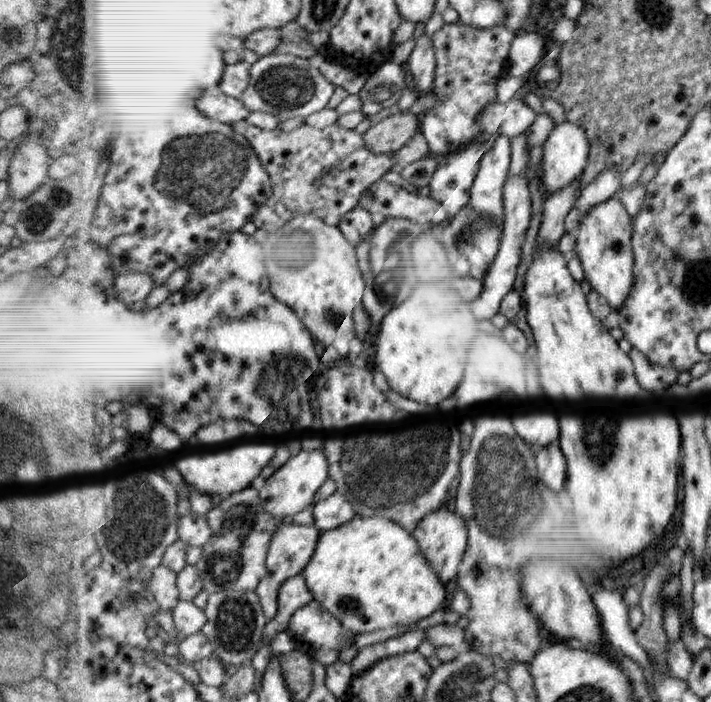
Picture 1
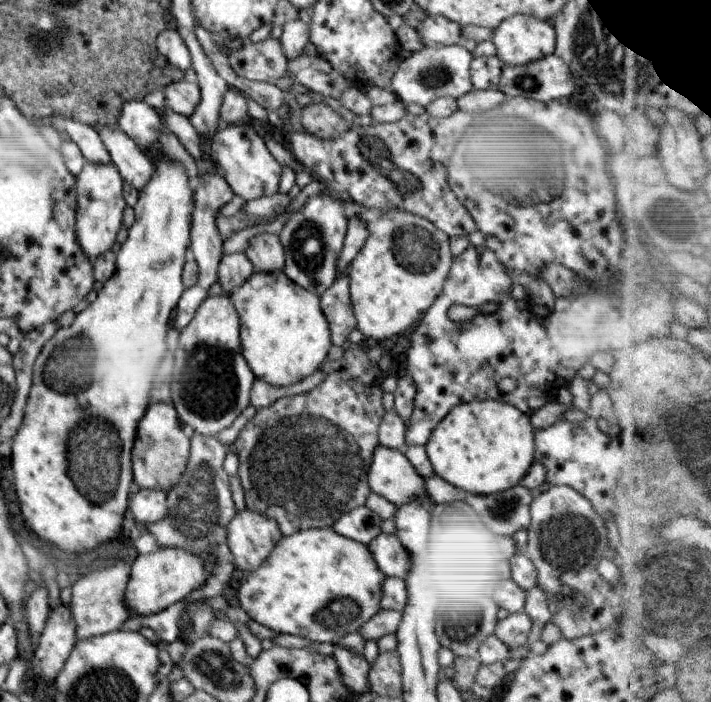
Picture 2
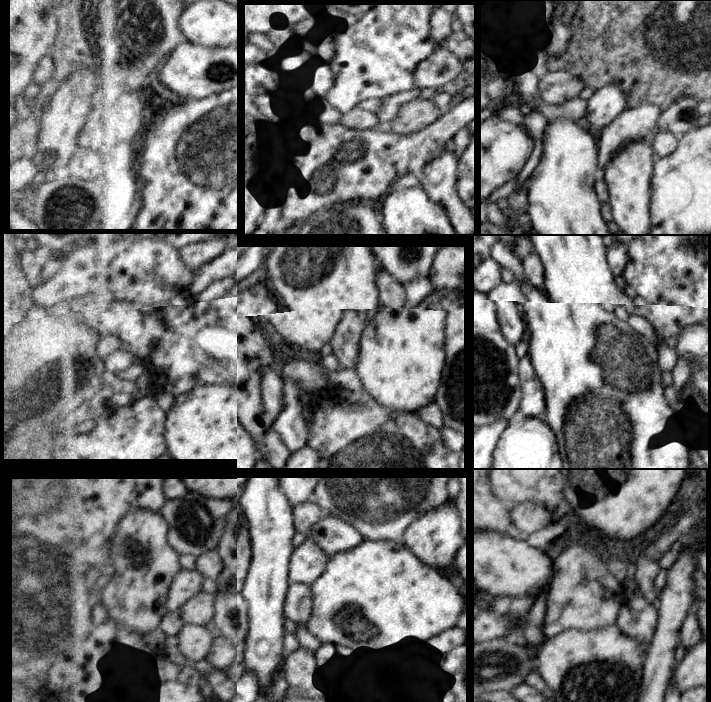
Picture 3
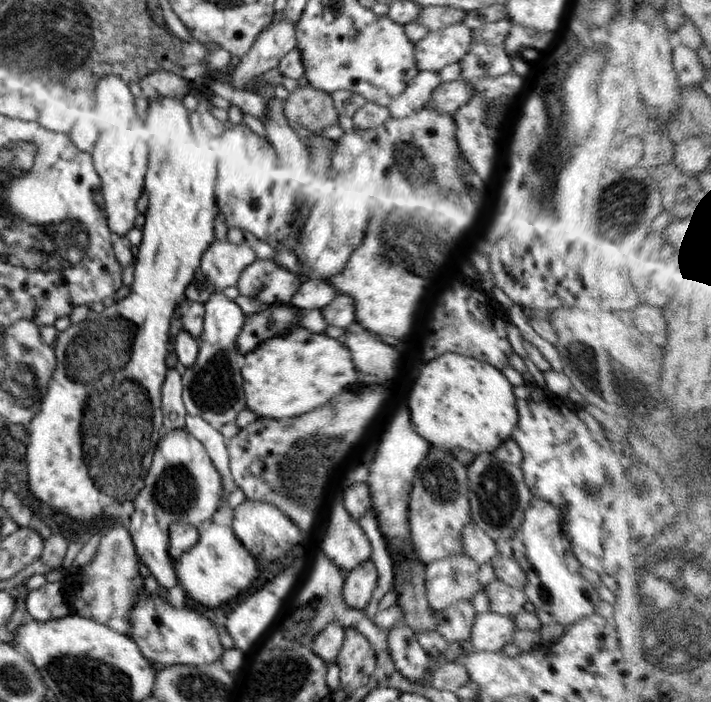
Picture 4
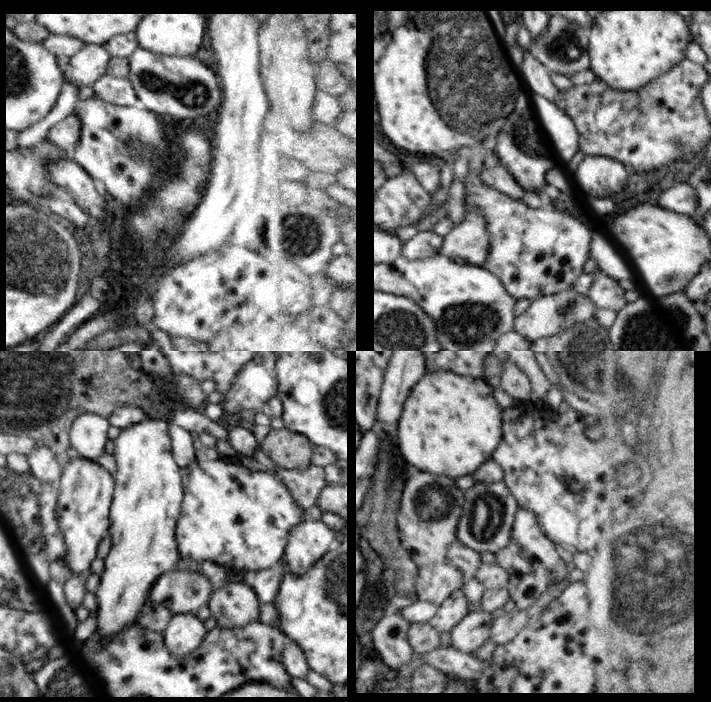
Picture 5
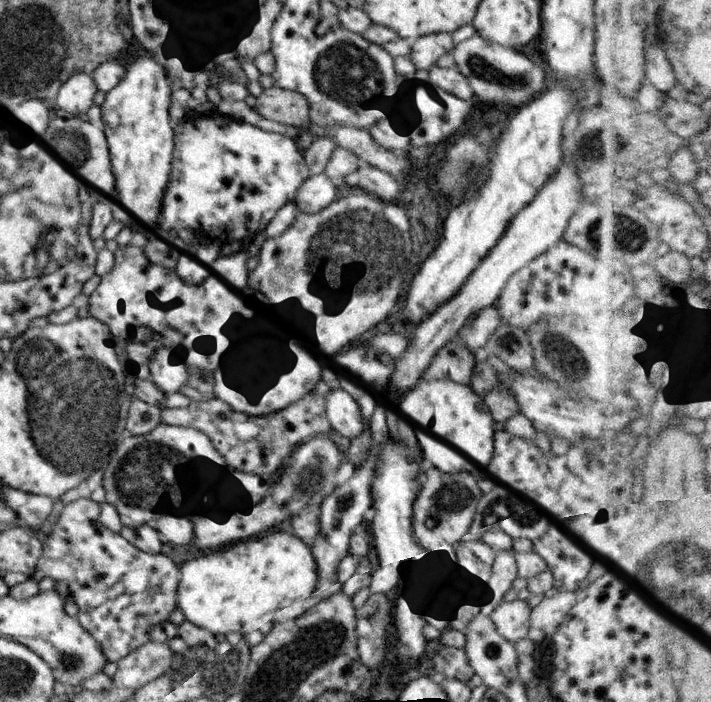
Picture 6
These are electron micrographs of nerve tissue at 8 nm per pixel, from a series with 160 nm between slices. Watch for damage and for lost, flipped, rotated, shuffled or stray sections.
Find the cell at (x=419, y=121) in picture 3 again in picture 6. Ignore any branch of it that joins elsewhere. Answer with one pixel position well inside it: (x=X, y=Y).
(x=276, y=104)

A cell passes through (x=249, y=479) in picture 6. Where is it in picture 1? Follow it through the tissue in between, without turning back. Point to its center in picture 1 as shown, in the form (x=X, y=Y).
(x=440, y=538)

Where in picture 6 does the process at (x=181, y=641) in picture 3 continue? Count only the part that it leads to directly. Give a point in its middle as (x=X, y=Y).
(x=512, y=619)

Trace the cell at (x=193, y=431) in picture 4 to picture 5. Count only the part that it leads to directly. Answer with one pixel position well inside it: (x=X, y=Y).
(x=539, y=80)

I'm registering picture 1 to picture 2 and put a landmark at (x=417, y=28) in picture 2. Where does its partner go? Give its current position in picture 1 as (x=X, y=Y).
(x=304, y=38)

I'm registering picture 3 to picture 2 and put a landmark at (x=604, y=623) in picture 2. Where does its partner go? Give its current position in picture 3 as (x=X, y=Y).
(x=101, y=634)

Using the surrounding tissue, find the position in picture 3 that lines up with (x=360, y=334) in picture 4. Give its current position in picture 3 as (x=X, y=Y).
(x=350, y=337)

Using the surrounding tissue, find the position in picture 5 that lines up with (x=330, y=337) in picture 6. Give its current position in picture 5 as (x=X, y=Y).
(x=339, y=668)

